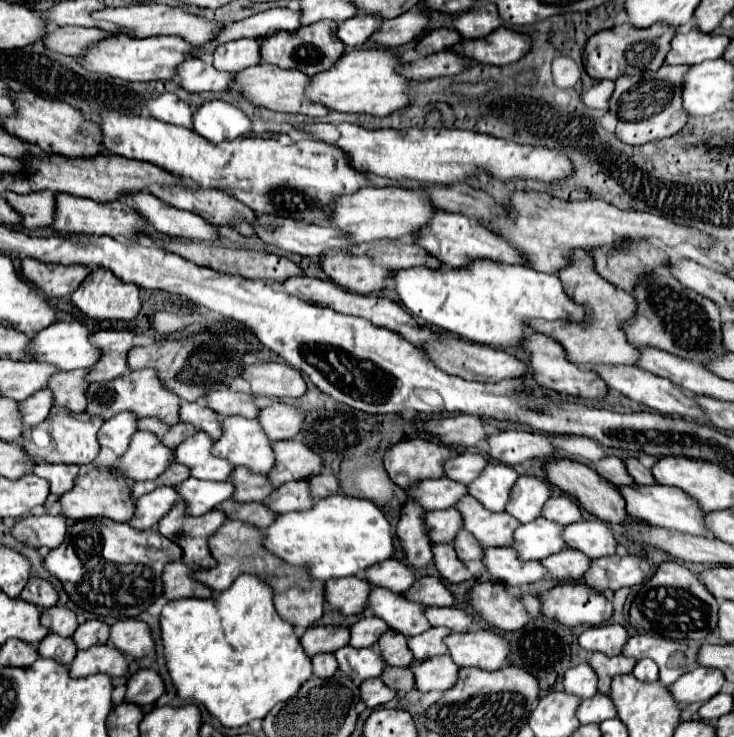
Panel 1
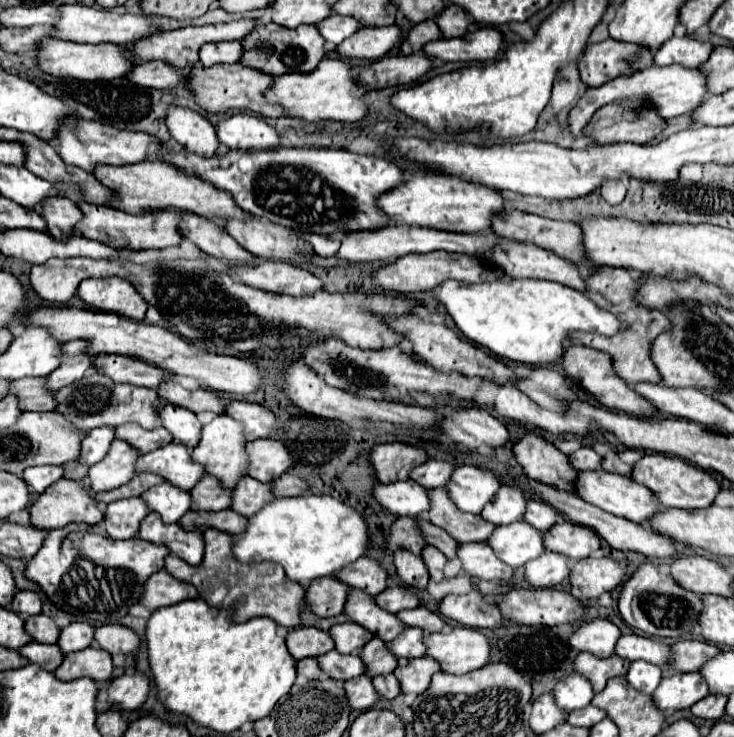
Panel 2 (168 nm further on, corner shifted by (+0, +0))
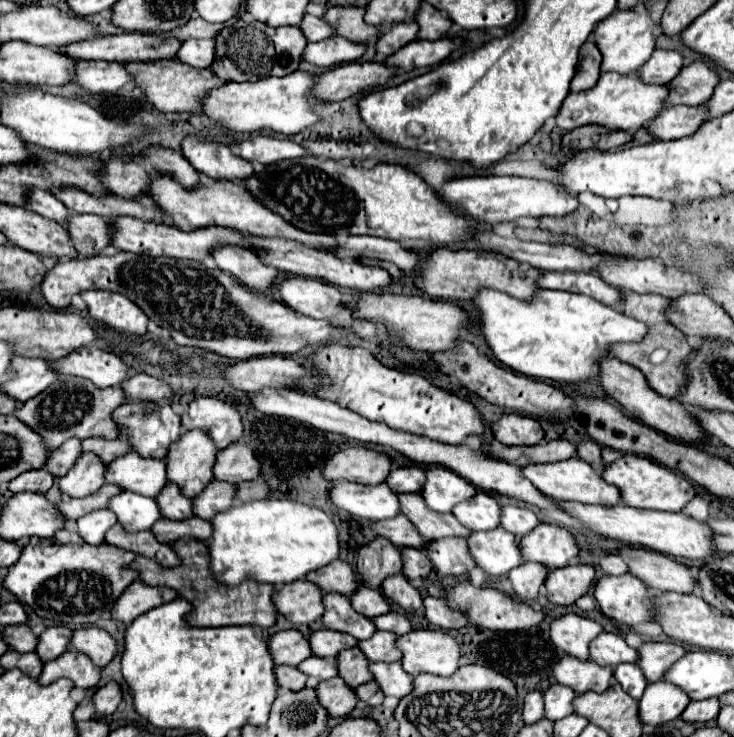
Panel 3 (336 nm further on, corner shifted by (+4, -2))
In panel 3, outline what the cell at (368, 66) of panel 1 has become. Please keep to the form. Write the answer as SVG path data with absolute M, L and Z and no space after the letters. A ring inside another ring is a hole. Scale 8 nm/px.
M293 72L289 76L283 78L263 78L257 82L227 82L211 92L207 92L207 96L203 98L203 114L207 118L211 118L213 122L219 122L223 126L227 126L233 132L259 132L259 130L273 130L279 134L297 134L301 130L305 130L307 126L315 124L319 120L319 116L313 112L313 100L307 96L307 90L311 88L311 84L315 82L315 78L307 72Z

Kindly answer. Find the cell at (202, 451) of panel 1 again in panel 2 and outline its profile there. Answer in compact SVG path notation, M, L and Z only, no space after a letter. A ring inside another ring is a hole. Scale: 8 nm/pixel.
M173 442L159 450L143 454L137 462L137 470L159 474L183 490L191 490L205 476L203 466L191 458L191 448Z

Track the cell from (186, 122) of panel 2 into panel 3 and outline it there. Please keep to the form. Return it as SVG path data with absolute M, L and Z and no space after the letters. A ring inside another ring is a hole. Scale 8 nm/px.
M195 136L183 140L181 152L199 174L205 174L211 180L243 182L251 172L255 172L251 162L231 152L229 146L199 142Z

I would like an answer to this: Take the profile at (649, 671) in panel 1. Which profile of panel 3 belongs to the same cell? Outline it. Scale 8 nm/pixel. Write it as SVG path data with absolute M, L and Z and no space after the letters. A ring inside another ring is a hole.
M617 664L613 668L613 678L621 684L621 688L633 696L635 700L641 698L645 686L647 686L647 680L643 676L643 672L639 670L637 664Z

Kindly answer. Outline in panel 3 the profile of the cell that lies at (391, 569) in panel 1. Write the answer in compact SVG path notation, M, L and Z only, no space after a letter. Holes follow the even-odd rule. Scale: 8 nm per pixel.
M333 560L327 568L319 568L319 572L311 572L305 580L319 586L323 592L339 592L351 596L357 590L357 578L347 562Z

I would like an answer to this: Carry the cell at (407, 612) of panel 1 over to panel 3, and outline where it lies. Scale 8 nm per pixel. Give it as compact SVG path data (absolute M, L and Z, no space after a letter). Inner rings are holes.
M335 592L323 594L323 604L325 604L325 612L321 620L329 630L351 634L357 640L367 640L377 630L369 618L353 610L349 598L343 594L335 594Z

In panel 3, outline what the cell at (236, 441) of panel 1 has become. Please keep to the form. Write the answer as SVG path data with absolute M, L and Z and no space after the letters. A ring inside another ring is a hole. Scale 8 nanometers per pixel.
M183 432L175 448L165 456L169 482L177 484L183 496L195 498L213 480L211 468L215 464L215 454L217 448L207 432Z

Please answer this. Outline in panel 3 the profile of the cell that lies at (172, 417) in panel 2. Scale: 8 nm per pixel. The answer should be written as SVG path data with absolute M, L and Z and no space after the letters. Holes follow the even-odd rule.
M127 400L119 408L115 408L111 416L119 426L119 434L125 440L131 440L131 450L143 458L165 458L169 446L181 436L181 420L169 404Z

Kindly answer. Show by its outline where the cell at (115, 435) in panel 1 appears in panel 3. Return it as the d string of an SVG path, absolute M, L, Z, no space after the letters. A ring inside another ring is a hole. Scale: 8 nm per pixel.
M71 438L61 448L51 450L51 456L47 456L47 464L43 466L53 476L65 476L65 472L75 464L75 460L81 456L81 440Z

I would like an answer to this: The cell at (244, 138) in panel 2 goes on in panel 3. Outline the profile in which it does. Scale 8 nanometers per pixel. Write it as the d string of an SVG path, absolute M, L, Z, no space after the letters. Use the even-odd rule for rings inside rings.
M257 136L245 142L237 142L233 146L233 152L249 162L257 160L259 164L273 164L285 158L299 158L307 154L303 146L291 140L279 140L279 138L267 138L267 136Z

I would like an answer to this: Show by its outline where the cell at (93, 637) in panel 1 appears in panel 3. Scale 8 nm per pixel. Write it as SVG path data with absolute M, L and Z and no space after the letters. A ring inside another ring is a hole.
M51 626L45 628L39 636L37 636L37 656L41 656L43 662L55 660L57 656L61 656L67 648L69 648L69 640L71 640L73 630L69 626Z

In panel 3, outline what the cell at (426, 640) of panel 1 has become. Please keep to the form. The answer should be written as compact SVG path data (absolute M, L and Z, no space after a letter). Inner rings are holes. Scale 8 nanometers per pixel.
M375 632L371 640L357 642L359 650L365 654L369 662L397 662L401 660L401 652L395 646L397 636L393 632Z

